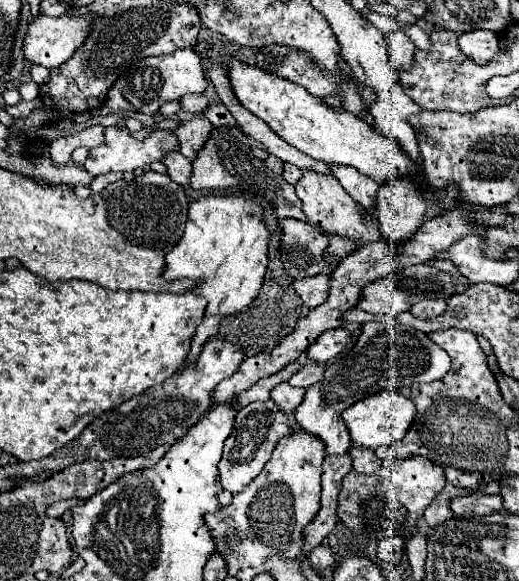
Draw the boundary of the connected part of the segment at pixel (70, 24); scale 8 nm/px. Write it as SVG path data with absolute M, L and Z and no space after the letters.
M39 16L27 32L25 38L25 56L39 66L45 68L59 68L59 64L65 64L77 48L83 46L83 40L87 40L91 32L91 24L95 22L95 16L61 16L61 18L51 18L51 16Z

